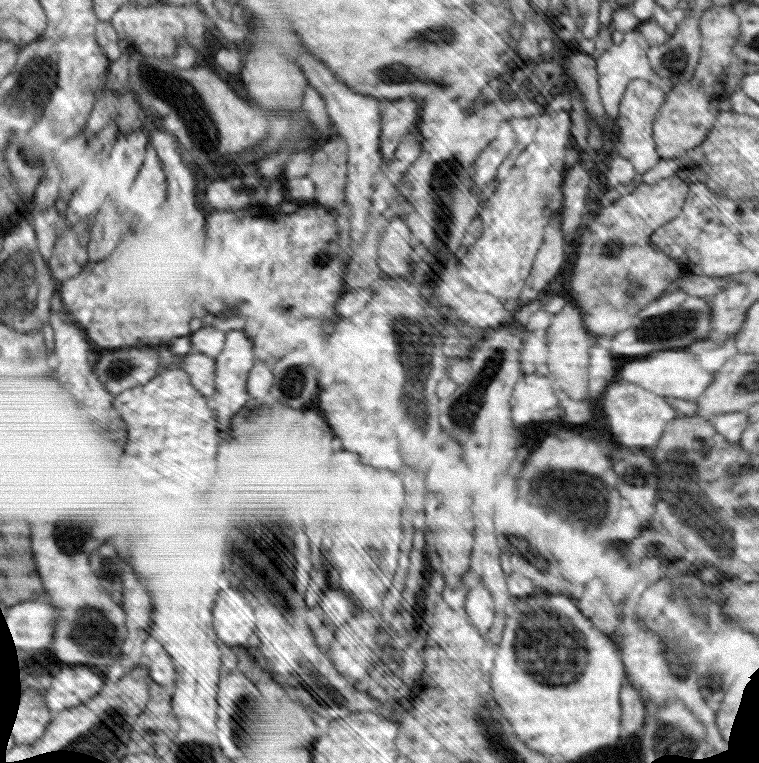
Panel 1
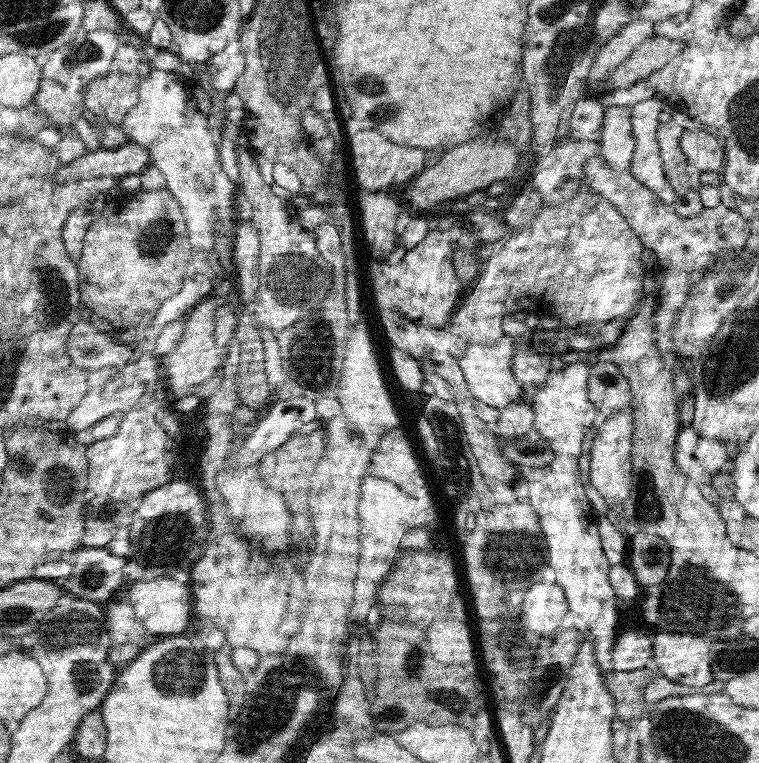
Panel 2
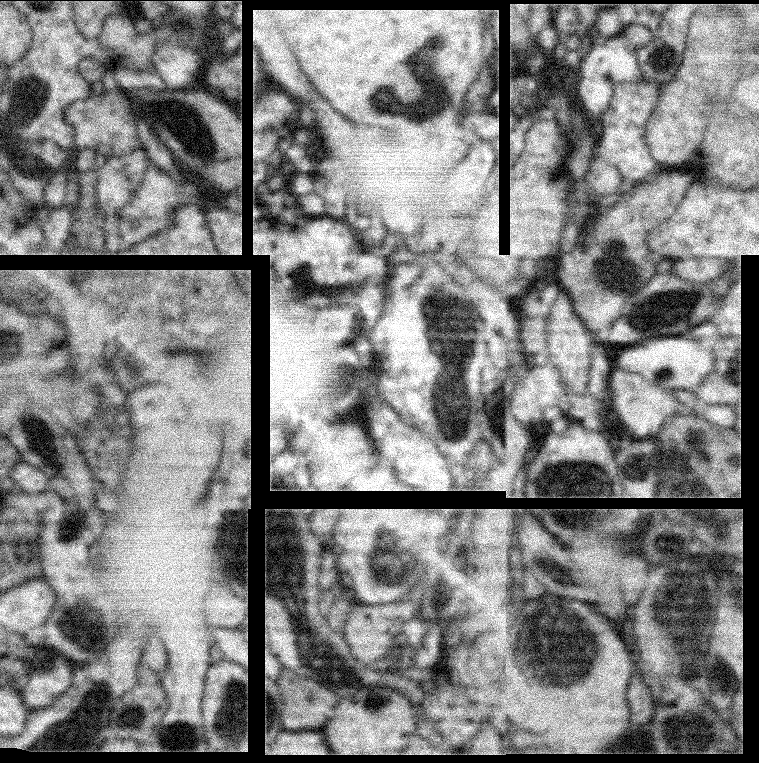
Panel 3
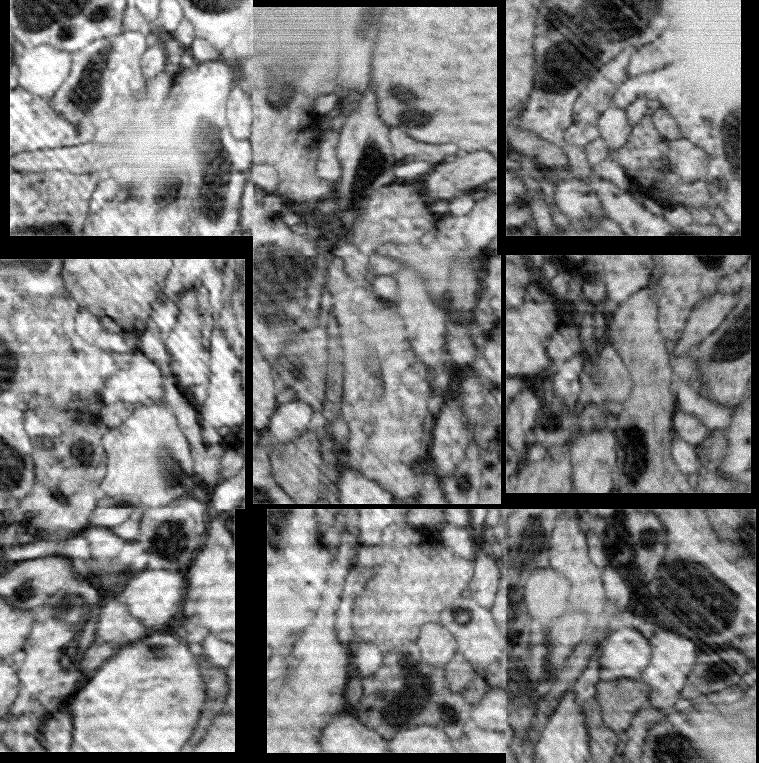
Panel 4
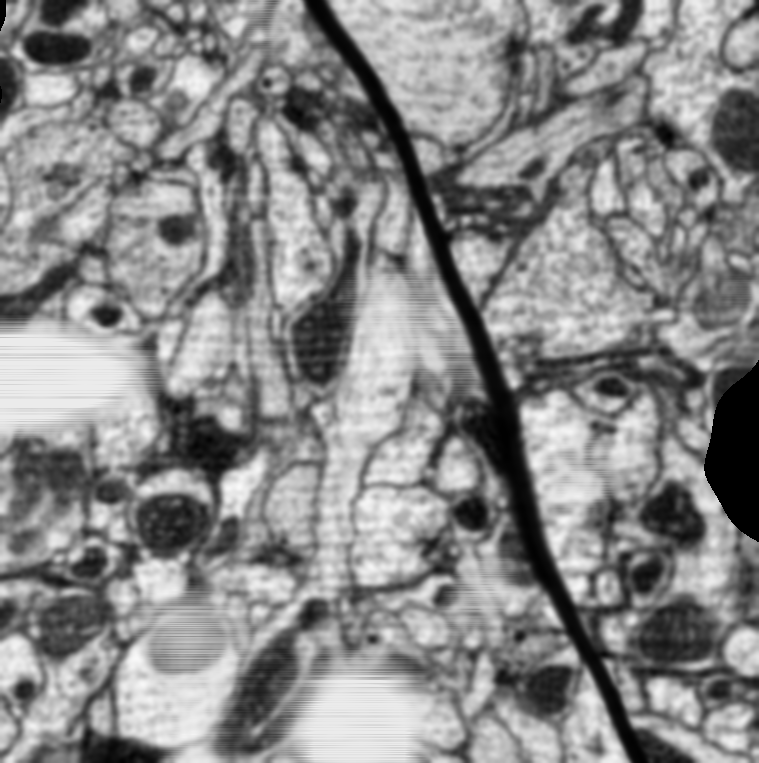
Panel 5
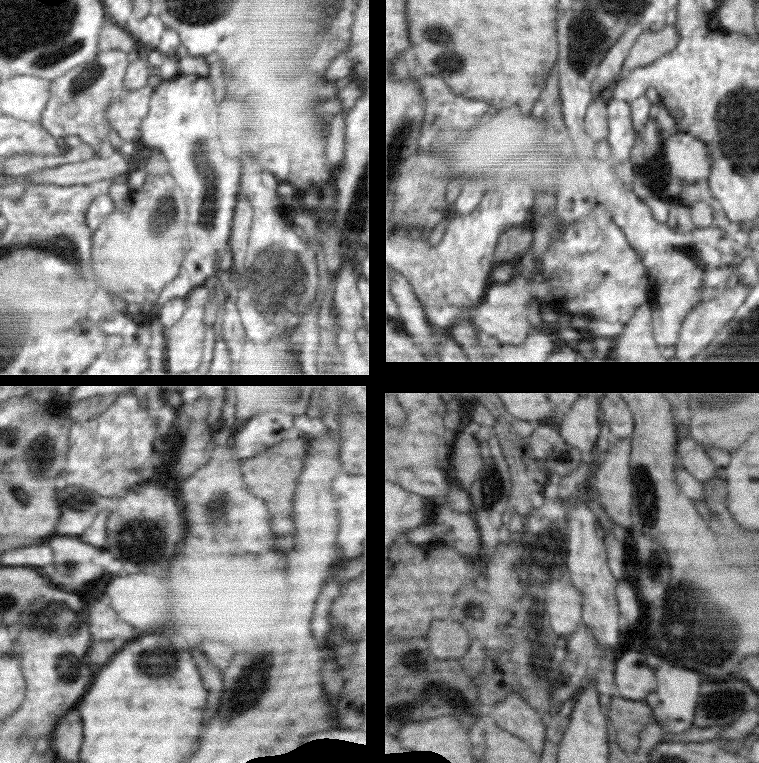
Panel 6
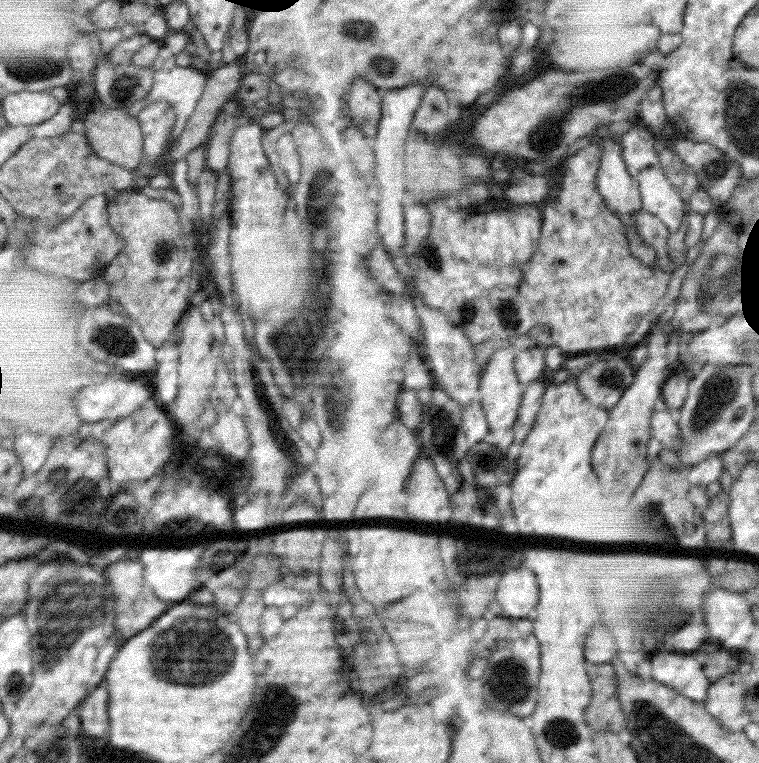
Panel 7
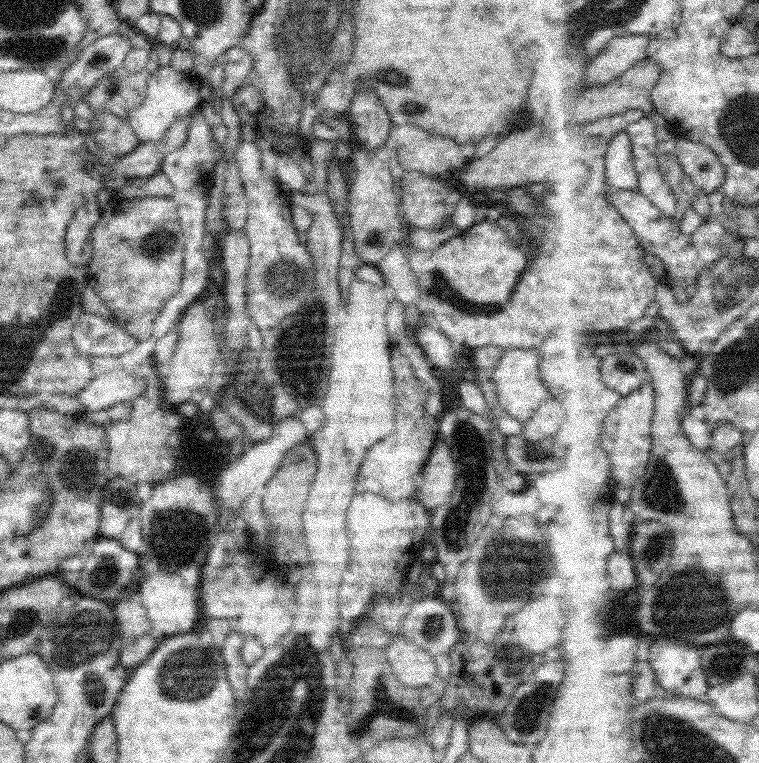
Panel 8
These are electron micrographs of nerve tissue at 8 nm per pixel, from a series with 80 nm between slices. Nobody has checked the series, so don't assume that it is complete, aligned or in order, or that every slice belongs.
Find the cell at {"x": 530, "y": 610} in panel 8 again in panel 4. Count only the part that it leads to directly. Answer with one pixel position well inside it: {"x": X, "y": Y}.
{"x": 547, "y": 595}

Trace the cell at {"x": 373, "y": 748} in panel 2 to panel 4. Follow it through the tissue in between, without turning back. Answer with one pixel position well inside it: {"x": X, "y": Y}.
{"x": 345, "y": 736}

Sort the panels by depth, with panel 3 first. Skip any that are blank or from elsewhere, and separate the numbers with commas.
3, 1, 7, 5, 8, 2, 6, 4

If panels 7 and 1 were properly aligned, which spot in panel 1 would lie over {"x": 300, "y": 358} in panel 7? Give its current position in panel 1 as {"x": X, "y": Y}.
{"x": 448, "y": 336}

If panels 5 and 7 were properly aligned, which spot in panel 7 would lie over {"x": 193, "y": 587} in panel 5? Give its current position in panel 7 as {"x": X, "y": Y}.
{"x": 205, "y": 591}

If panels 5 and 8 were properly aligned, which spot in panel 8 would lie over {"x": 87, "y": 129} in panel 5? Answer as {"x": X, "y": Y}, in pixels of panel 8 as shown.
{"x": 62, "y": 136}

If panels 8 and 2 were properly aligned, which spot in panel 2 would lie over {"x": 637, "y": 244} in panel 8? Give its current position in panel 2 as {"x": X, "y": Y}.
{"x": 628, "y": 230}

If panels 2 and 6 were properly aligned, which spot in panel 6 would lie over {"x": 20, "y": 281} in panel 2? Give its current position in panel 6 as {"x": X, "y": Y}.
{"x": 43, "y": 253}

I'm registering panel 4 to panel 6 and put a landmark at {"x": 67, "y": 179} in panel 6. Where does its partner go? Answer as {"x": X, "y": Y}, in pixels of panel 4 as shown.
{"x": 72, "y": 161}

